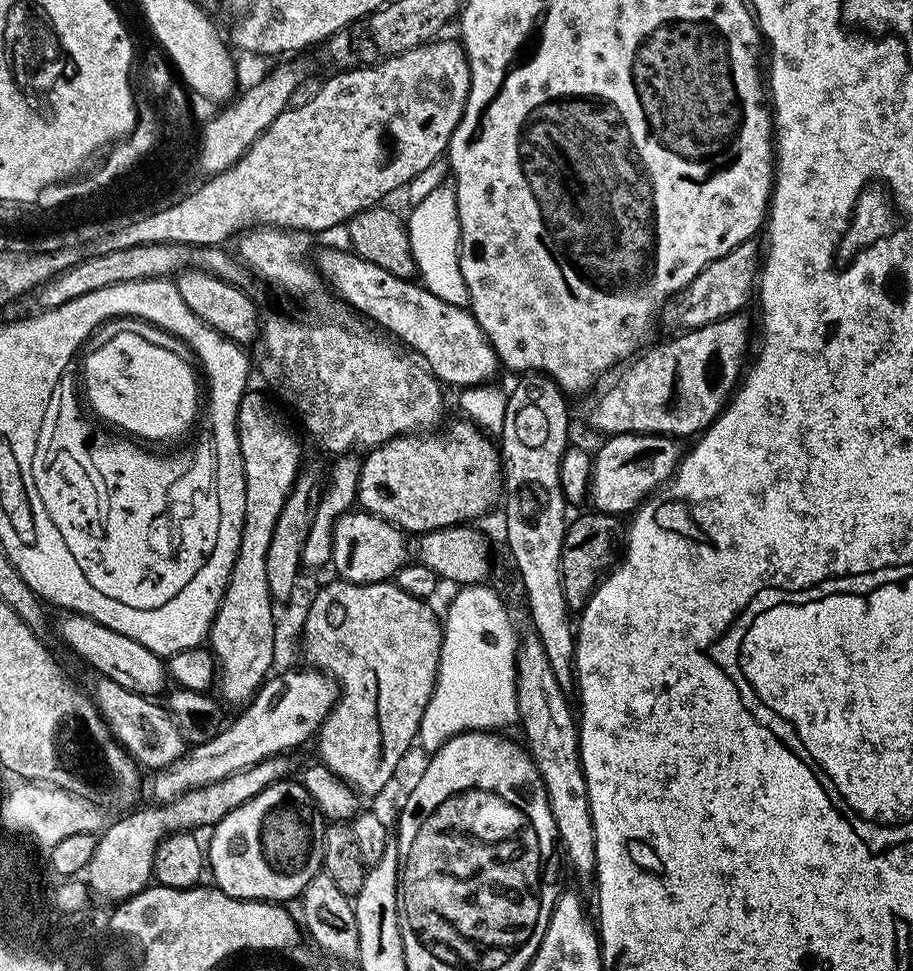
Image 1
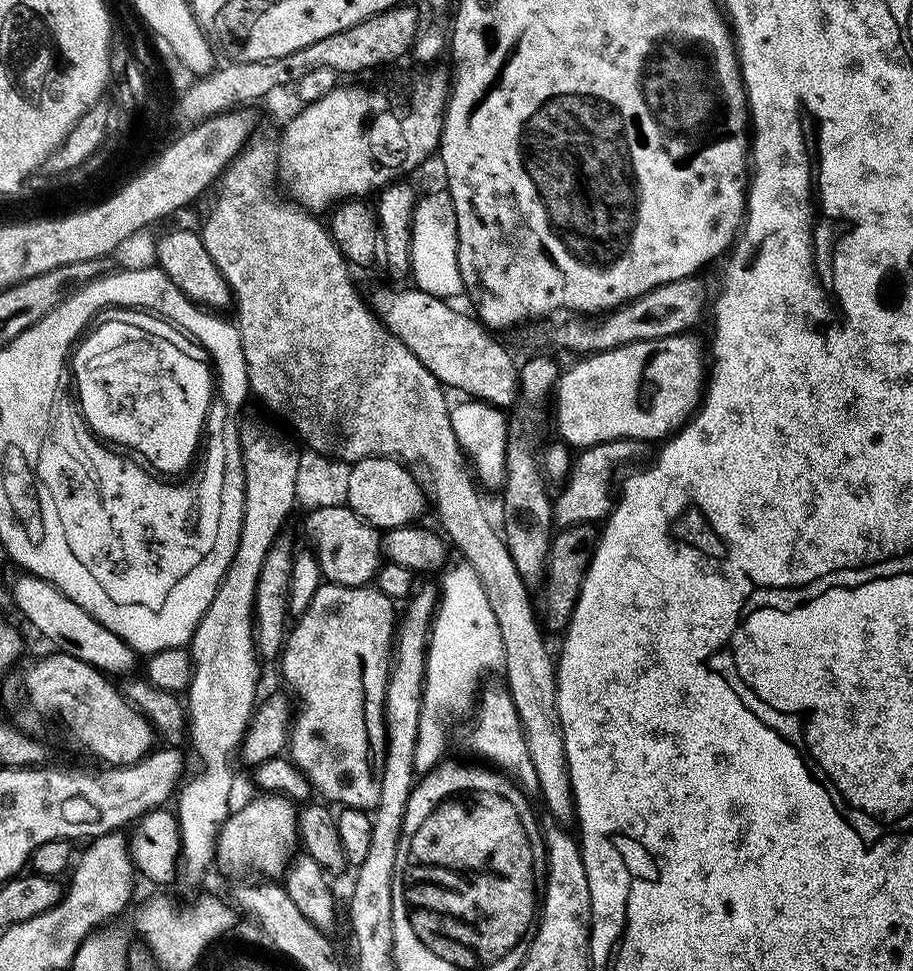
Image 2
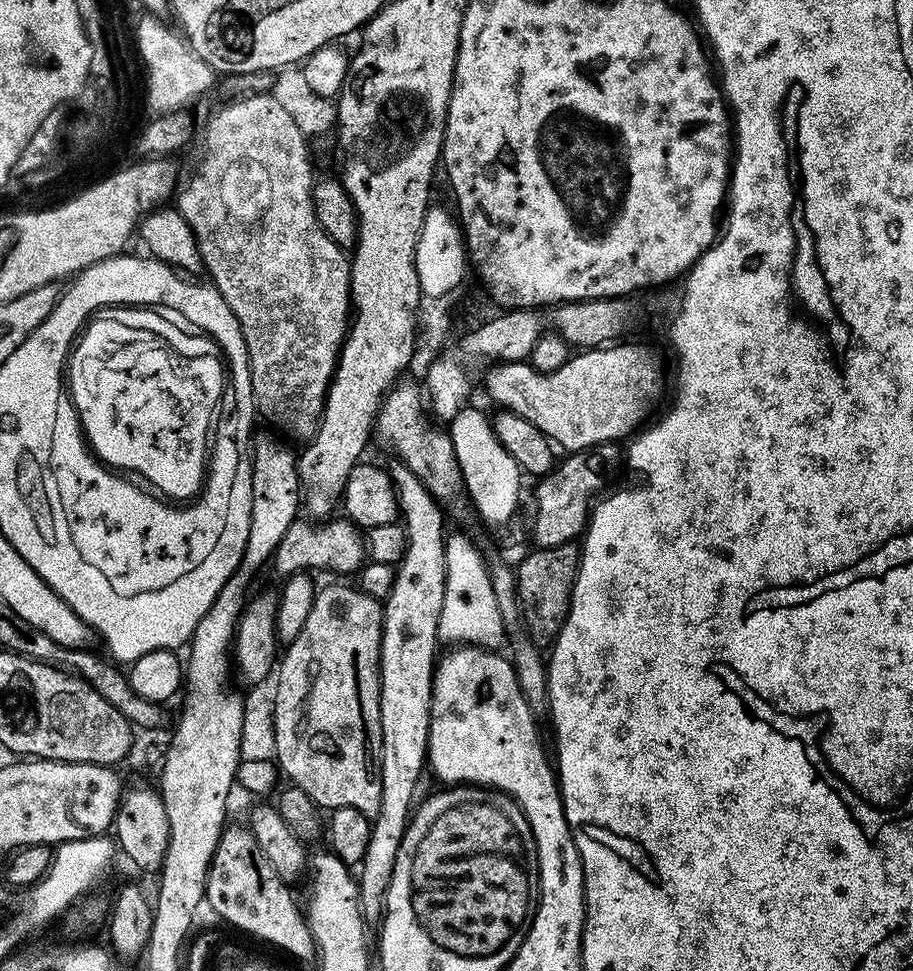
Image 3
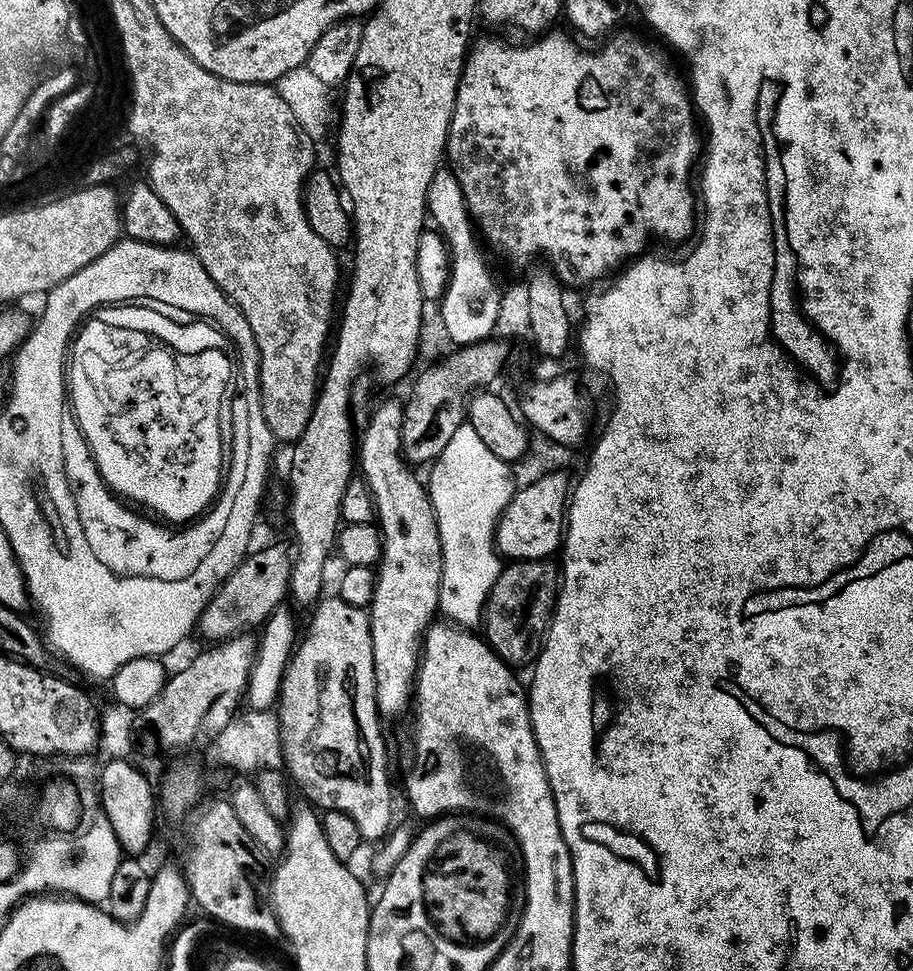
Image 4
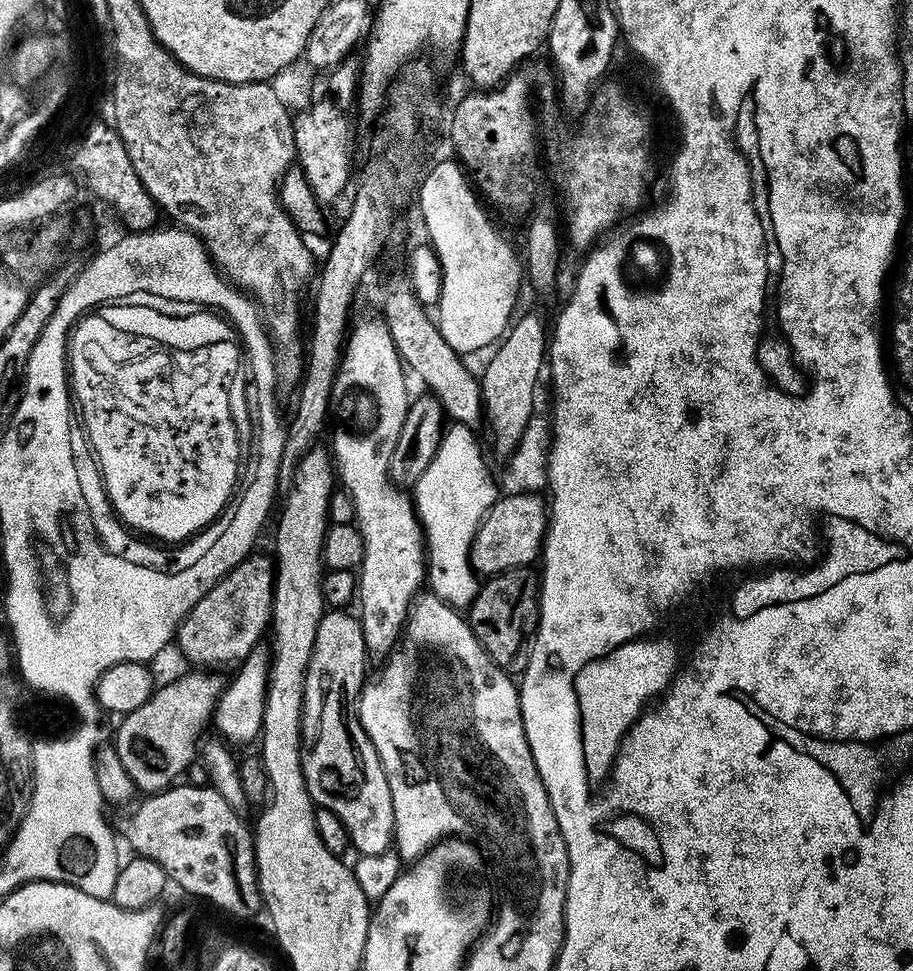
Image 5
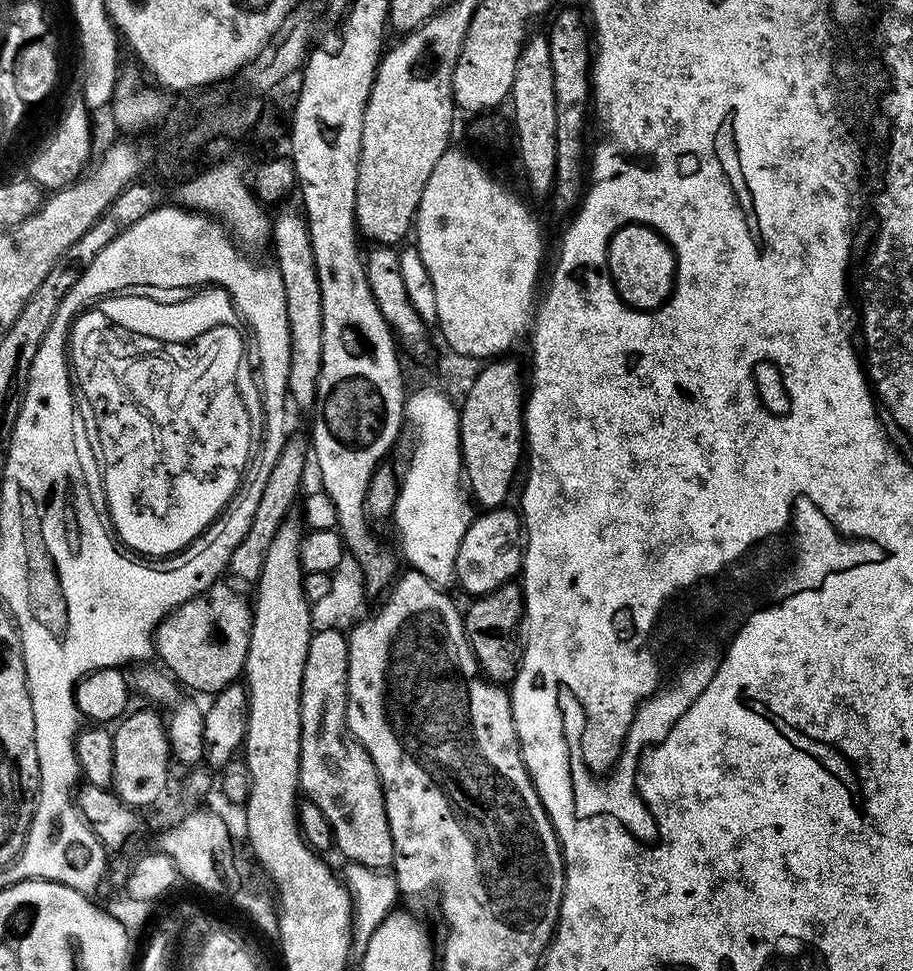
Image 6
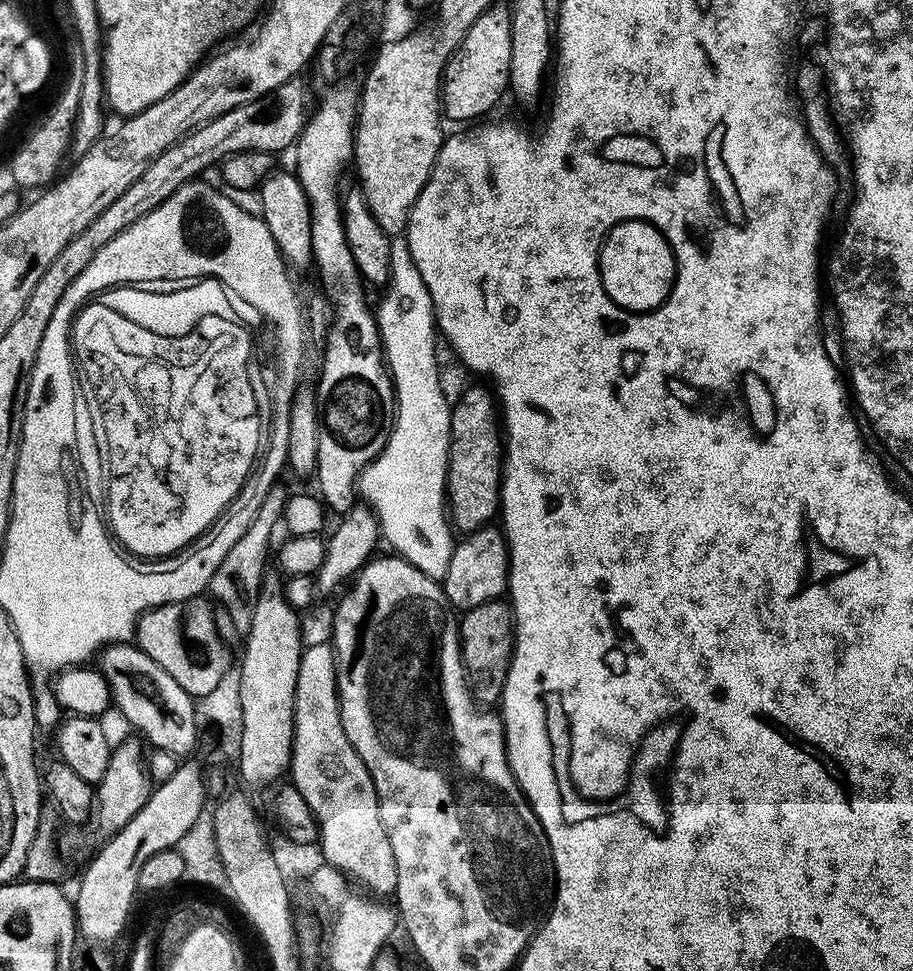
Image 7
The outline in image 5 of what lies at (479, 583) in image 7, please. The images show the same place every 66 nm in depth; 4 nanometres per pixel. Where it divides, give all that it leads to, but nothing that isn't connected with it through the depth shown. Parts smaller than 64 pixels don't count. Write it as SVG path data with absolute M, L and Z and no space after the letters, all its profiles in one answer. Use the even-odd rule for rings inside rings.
M539 491L497 498L484 515L484 521L472 540L468 560L472 563L473 572L487 578L511 568L535 565L544 547L544 536L548 533L549 511L549 505Z

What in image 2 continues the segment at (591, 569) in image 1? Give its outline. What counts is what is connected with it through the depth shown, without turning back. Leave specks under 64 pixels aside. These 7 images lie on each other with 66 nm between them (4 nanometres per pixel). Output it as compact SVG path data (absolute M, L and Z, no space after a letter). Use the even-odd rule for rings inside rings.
M575 524L573 528L560 528L553 535L552 548L548 552L548 567L542 581L544 601L539 601L538 608L542 613L542 624L549 633L563 633L571 620L576 603L580 601L580 591L584 577L588 575L588 565L596 549L598 532L592 524Z

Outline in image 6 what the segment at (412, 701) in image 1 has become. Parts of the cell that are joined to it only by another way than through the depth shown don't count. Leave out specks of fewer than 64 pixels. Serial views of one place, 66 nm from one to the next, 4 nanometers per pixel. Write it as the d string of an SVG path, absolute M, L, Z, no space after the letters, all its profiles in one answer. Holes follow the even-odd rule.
M339 627L313 635L302 678L300 713L300 788L303 795L321 808L332 830L335 847L340 847L345 861L387 869L392 862L394 846L384 809L384 791L370 754L366 754L348 728L348 637Z

